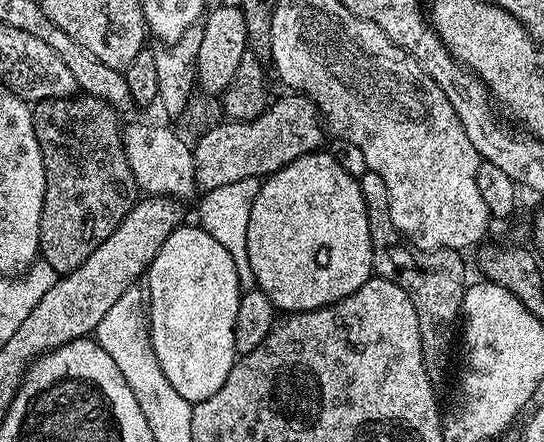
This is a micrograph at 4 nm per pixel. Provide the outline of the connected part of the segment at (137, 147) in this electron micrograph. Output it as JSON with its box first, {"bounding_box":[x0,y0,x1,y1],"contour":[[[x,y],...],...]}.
{"bounding_box":[122,124,197,202],"contour":[[[131,124],[122,129],[123,149],[133,170],[136,189],[152,196],[169,196],[180,202],[197,192],[195,153],[177,133],[163,124]]]}

